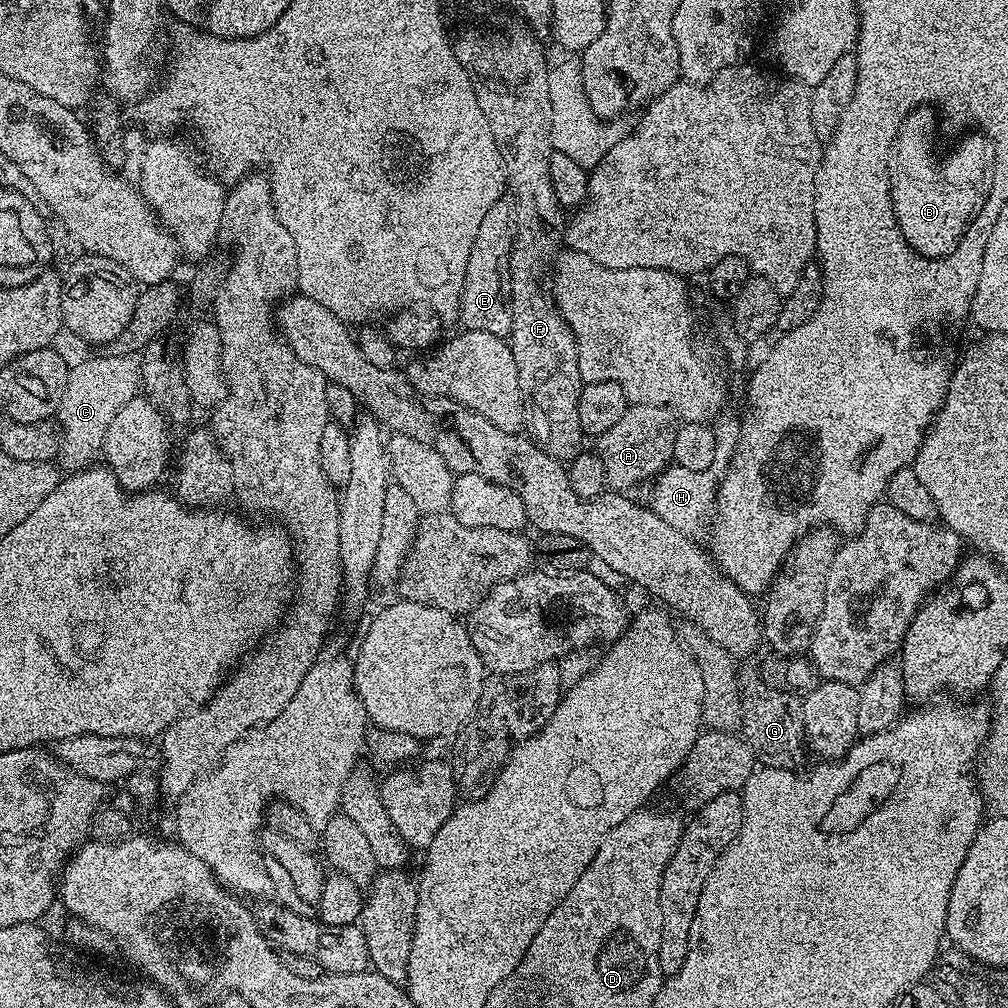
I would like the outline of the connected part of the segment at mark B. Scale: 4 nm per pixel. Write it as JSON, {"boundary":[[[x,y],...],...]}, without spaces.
{"boundary":[[[931,105],[912,108],[896,131],[888,158],[888,186],[896,221],[907,244],[923,257],[945,257],[946,254],[953,252],[961,234],[987,195],[994,176],[992,139],[978,130],[973,131],[974,134],[965,133],[966,136],[949,152],[948,161],[940,162],[936,150],[938,126],[940,127],[938,114]]]}

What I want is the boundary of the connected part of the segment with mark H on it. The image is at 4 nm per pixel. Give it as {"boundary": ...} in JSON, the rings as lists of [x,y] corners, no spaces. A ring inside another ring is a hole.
{"boundary":[[[727,412],[717,416],[713,420],[710,427],[714,434],[715,442],[714,462],[707,470],[694,471],[672,464],[655,477],[650,506],[663,521],[670,523],[670,525],[680,531],[693,530],[692,528],[700,525],[707,515],[709,517],[713,513],[720,480],[725,470],[728,469],[734,450],[737,448],[740,426],[741,421],[739,417],[734,417],[727,414]],[[727,428],[732,432],[724,432]]]}

